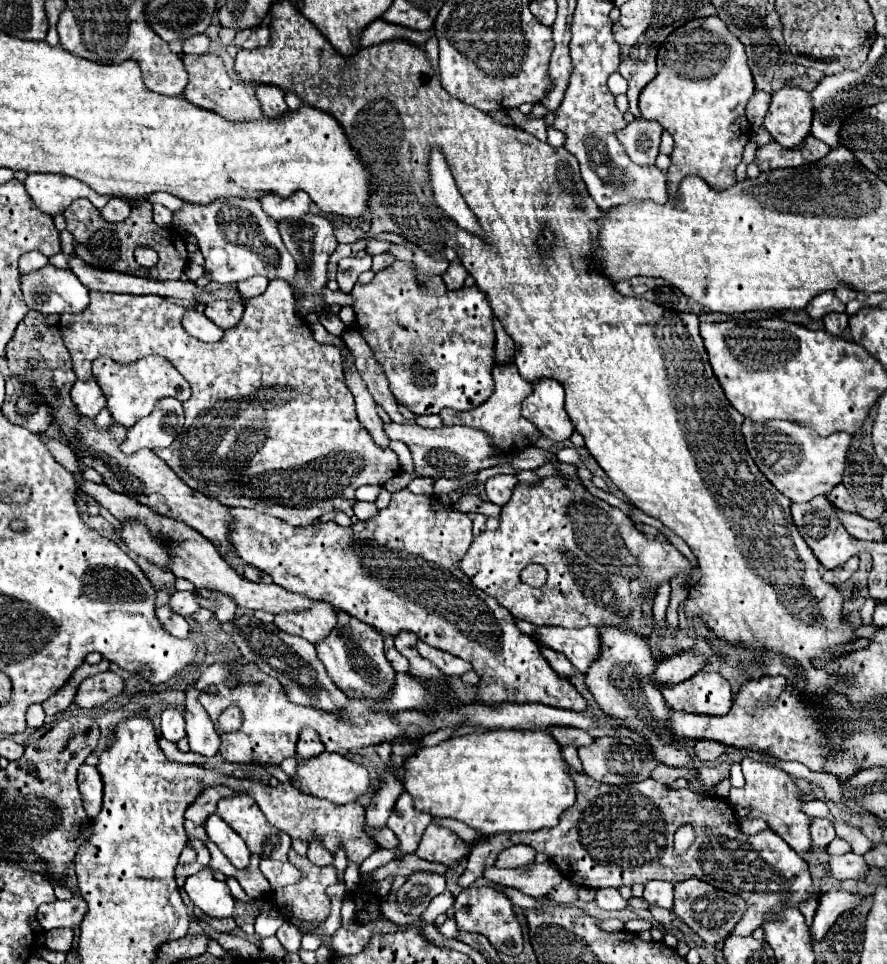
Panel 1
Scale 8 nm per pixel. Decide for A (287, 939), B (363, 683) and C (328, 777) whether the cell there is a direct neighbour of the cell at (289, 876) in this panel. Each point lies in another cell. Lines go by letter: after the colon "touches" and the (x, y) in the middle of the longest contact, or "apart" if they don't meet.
A: apart
B: apart
C: apart

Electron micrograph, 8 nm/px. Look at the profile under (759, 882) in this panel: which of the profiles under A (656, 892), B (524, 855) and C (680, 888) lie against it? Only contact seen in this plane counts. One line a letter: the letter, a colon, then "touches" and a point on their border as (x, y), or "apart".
A: touches (660, 880)
B: touches (514, 845)
C: touches (719, 889)

